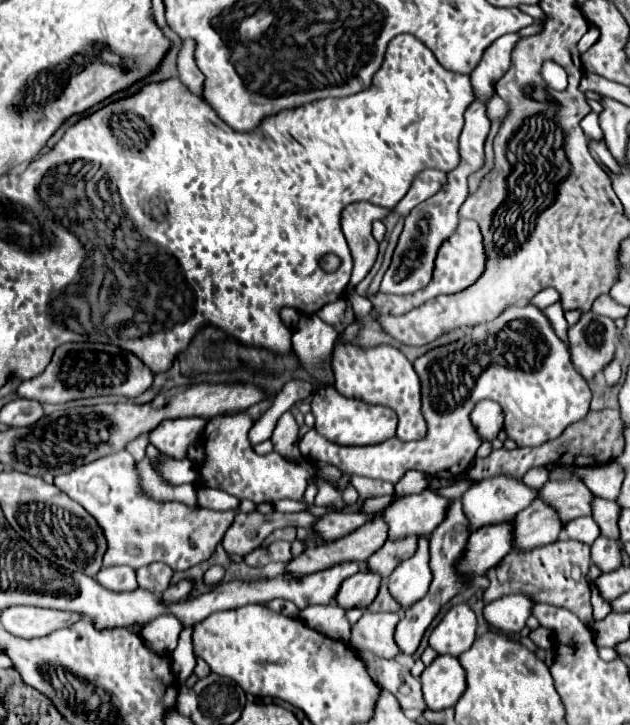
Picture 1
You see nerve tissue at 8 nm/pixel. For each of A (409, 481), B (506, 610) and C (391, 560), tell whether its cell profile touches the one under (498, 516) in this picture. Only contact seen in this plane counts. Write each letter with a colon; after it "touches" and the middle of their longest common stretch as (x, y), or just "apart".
A: apart
B: apart
C: apart

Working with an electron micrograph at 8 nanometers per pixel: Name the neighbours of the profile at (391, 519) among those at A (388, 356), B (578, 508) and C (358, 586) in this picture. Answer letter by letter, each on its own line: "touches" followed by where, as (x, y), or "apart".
A: apart
B: apart
C: apart

